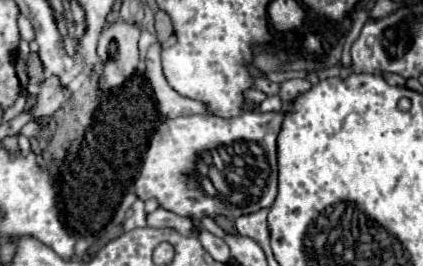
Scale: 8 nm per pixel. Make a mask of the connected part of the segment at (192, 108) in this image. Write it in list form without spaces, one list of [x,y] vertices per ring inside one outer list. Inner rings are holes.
[[[152,44],[152,48],[146,54],[146,80],[150,82],[154,96],[158,100],[158,110],[162,116],[166,118],[178,118],[184,114],[202,114],[208,112],[206,106],[198,100],[190,100],[180,96],[164,78],[162,74],[162,66],[160,66],[160,44]]]

